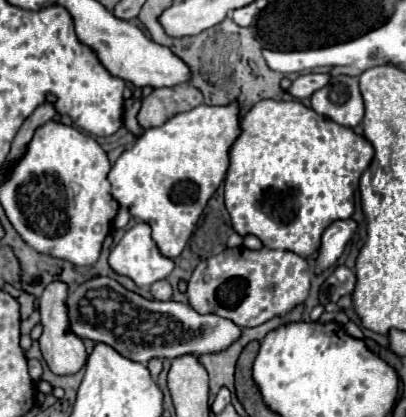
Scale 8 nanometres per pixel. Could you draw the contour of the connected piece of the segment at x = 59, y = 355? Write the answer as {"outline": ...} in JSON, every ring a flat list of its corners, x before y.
{"outline":[[53,281,45,287,41,299,39,299,39,311,41,311,41,325,43,325,43,335,39,339,43,359,47,361,49,369,55,375,73,375,77,373,85,361,87,361,87,351,83,345,83,339,79,339,71,329,69,329,69,309,67,309,67,295,69,295,69,285,63,281]]}

